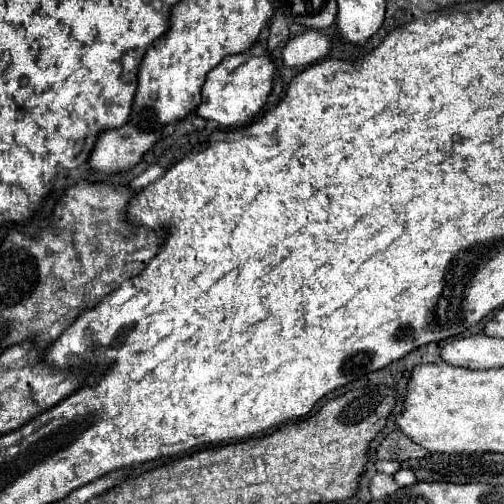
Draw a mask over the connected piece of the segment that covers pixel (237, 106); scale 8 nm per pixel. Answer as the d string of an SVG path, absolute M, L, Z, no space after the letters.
M256 43L242 55L226 57L206 79L202 87L202 103L196 115L202 119L212 119L222 127L242 127L248 125L264 107L274 79L276 65L270 59L270 51Z

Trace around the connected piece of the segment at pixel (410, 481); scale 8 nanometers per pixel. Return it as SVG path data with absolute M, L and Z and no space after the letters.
M400 469L400 471L394 475L394 479L396 479L396 483L398 483L400 487L406 487L406 485L414 485L414 483L418 483L418 479L416 479L416 475L414 475L412 469Z

